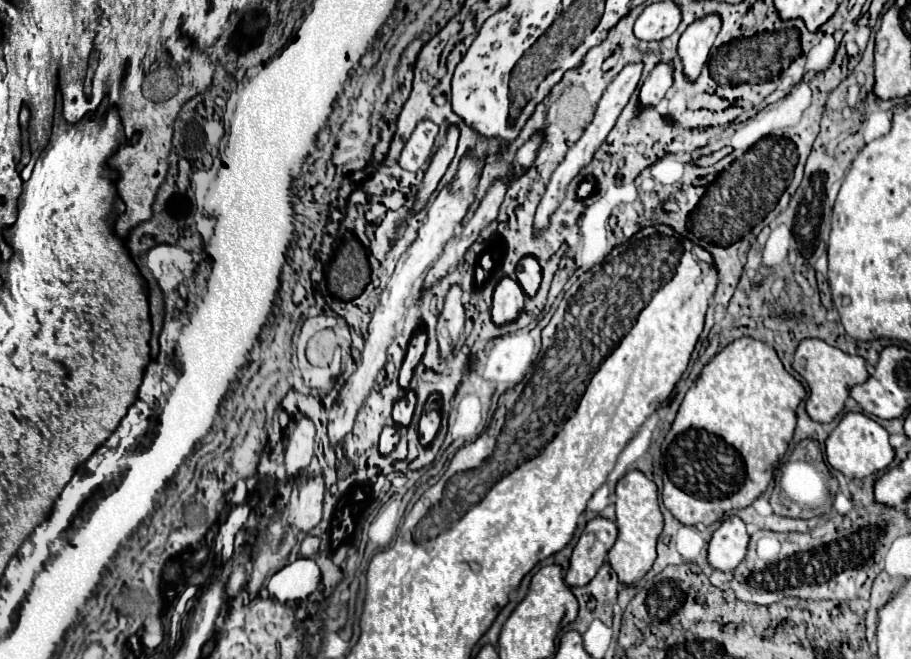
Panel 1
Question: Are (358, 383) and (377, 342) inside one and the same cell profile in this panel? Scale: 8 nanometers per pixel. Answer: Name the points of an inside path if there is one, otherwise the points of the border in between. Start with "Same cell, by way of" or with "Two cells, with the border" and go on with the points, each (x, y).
Same cell, by way of (368, 363)

